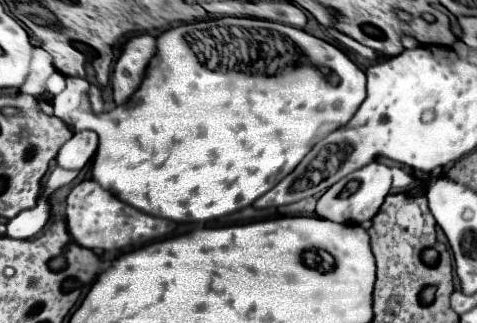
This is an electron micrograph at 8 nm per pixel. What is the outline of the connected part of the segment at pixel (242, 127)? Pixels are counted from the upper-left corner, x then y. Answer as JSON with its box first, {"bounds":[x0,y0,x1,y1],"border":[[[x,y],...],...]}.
{"bounds":[51,18,367,222],"border":[[[219,18],[219,20],[207,20],[207,22],[193,22],[193,24],[181,24],[179,28],[171,28],[163,32],[157,38],[157,54],[151,58],[145,78],[139,86],[139,90],[129,98],[127,104],[111,110],[109,114],[97,114],[91,109],[88,98],[90,84],[84,78],[67,78],[67,88],[57,94],[51,104],[55,110],[55,116],[61,118],[72,132],[81,129],[93,130],[99,136],[99,148],[93,162],[93,180],[97,180],[105,190],[127,202],[129,206],[175,222],[203,222],[221,218],[225,214],[237,212],[245,206],[251,206],[259,196],[263,196],[267,190],[271,190],[277,182],[281,182],[291,170],[307,156],[307,152],[327,134],[337,130],[339,126],[345,126],[349,118],[359,110],[361,102],[367,98],[367,80],[365,74],[333,44],[319,40],[305,30],[277,24],[269,20],[257,20],[257,18]]]}

